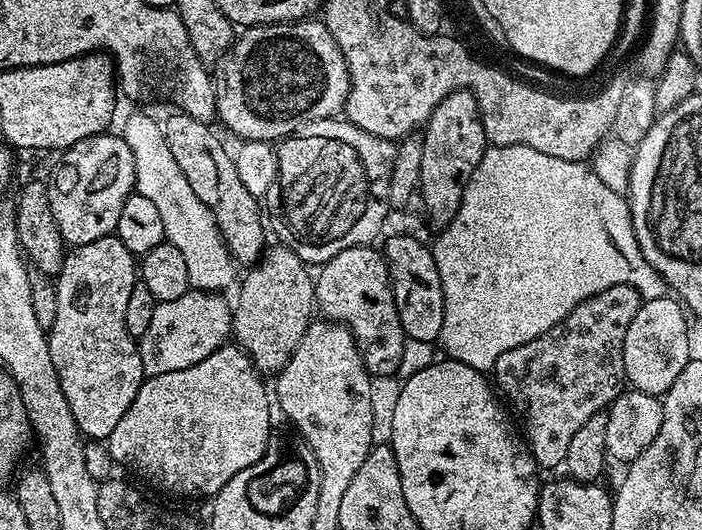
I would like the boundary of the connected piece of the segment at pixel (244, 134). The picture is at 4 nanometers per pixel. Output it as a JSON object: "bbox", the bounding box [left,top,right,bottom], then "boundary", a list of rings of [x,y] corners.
{"bbox":[216,18,350,142],"boundary":[[[309,18],[306,20],[297,20],[291,24],[257,24],[249,27],[247,30],[235,37],[234,43],[230,49],[230,55],[227,57],[228,65],[224,68],[224,88],[219,89],[218,99],[216,101],[216,110],[219,119],[224,119],[224,124],[233,132],[234,135],[240,136],[241,141],[246,140],[267,140],[269,142],[279,142],[285,136],[293,135],[297,130],[303,129],[316,120],[331,120],[339,117],[344,111],[344,103],[350,90],[350,78],[348,77],[348,67],[346,58],[342,58],[342,50],[338,42],[330,34],[330,30],[319,19]]]}

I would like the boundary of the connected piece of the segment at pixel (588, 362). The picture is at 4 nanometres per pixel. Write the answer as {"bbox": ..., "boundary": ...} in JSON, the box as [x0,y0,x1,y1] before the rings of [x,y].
{"bbox":[494,284,642,469],"boundary":[[[625,284],[610,286],[610,290],[602,290],[602,294],[591,296],[586,302],[574,306],[574,310],[570,310],[562,322],[546,330],[546,334],[538,334],[538,338],[522,346],[514,346],[514,350],[506,350],[506,354],[498,358],[494,369],[495,387],[502,396],[504,391],[505,401],[508,399],[512,403],[511,411],[520,415],[526,443],[541,469],[559,469],[566,458],[566,446],[570,446],[574,433],[586,423],[586,418],[594,418],[594,414],[605,411],[625,391],[626,330],[630,330],[630,322],[634,322],[634,314],[638,314],[641,303],[642,297],[635,288]]]}

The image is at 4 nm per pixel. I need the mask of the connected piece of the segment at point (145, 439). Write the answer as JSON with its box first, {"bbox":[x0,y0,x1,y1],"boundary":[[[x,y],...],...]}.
{"bbox":[106,342,272,497],"boundary":[[[225,342],[218,350],[214,350],[214,354],[202,358],[202,362],[194,362],[194,366],[186,366],[186,370],[170,370],[170,374],[149,376],[138,390],[138,394],[134,394],[130,410],[126,410],[126,414],[122,414],[118,421],[118,426],[114,426],[114,434],[108,436],[106,441],[108,452],[119,467],[121,464],[122,467],[137,472],[142,479],[149,480],[154,487],[161,488],[164,492],[173,492],[176,496],[215,497],[216,493],[222,490],[222,486],[226,486],[226,482],[234,478],[234,474],[246,470],[246,466],[254,466],[254,462],[258,462],[258,458],[262,458],[270,447],[268,435],[272,432],[272,412],[268,409],[270,392],[269,389],[268,392],[264,389],[264,380],[265,377],[256,368],[251,356],[247,356],[243,348],[232,342]]]}

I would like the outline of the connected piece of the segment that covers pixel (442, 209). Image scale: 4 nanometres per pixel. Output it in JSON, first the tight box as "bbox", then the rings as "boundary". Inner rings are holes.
{"bbox":[418,90,490,230],"boundary":[[[467,90],[451,92],[432,112],[422,129],[422,174],[418,204],[424,207],[436,230],[444,228],[458,214],[462,194],[490,145],[475,96]]]}

